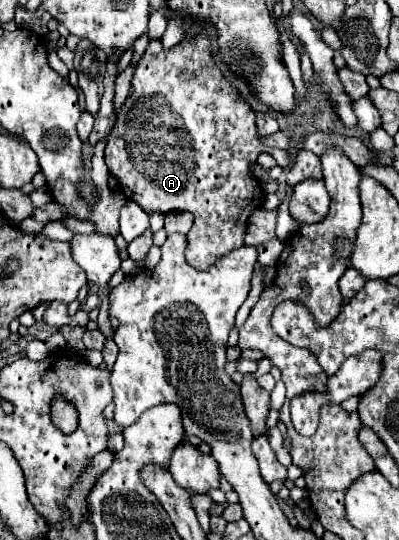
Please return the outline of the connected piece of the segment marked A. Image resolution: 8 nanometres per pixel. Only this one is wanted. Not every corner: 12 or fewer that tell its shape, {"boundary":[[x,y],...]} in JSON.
{"boundary":[[207,25],[149,41],[105,163],[143,211],[189,211],[187,263],[265,201],[255,113]]}

